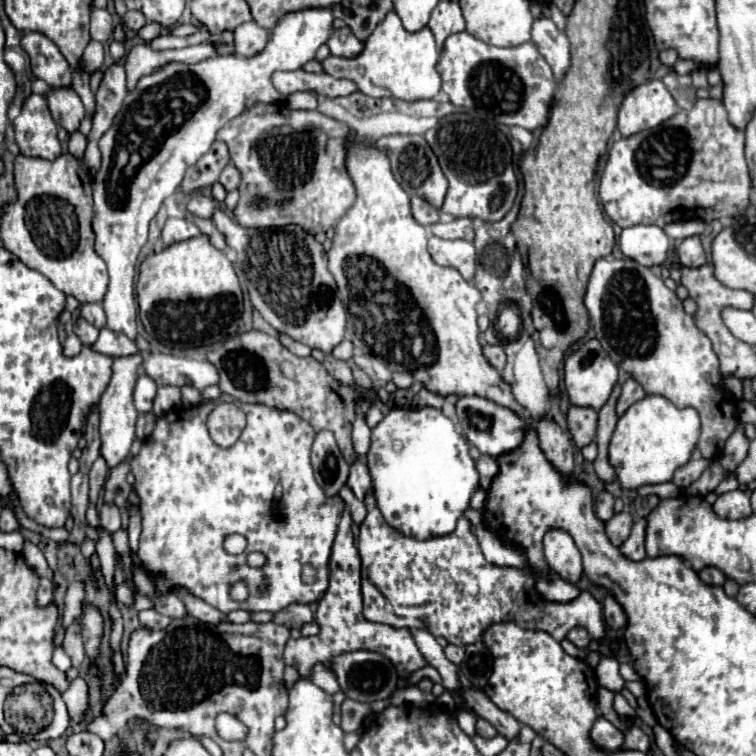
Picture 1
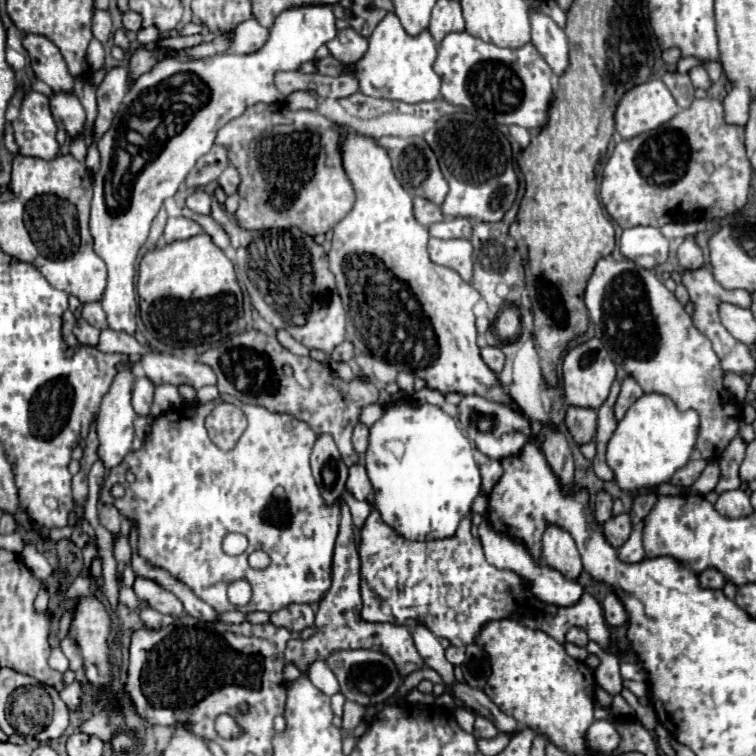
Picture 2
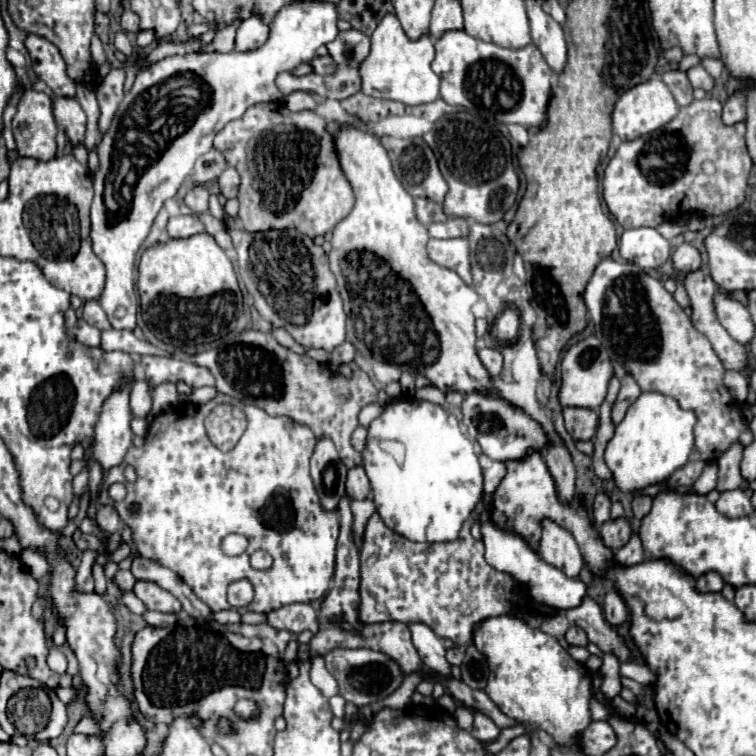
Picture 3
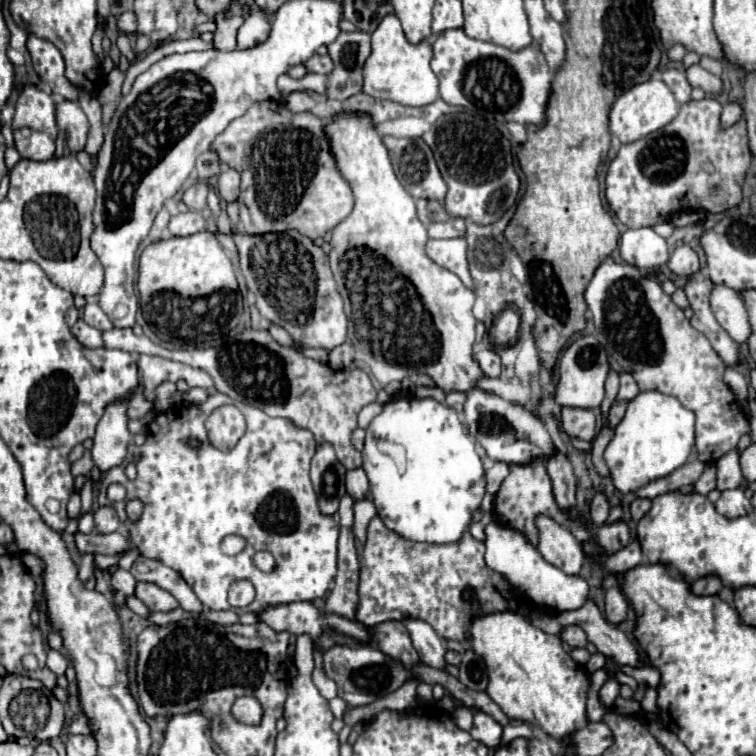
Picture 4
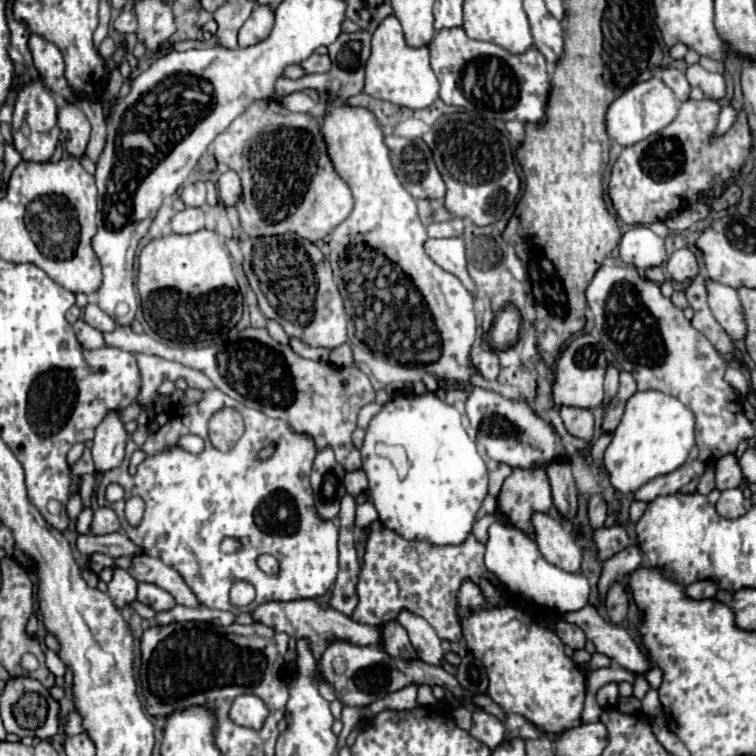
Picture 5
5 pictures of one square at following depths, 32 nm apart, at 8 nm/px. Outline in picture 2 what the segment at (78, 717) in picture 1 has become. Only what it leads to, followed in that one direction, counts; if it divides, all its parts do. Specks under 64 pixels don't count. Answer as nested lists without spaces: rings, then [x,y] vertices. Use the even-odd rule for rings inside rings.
[[[74,681],[59,693],[62,701],[68,707],[68,710],[76,712],[80,708],[81,697],[83,695],[83,686],[81,683]]]

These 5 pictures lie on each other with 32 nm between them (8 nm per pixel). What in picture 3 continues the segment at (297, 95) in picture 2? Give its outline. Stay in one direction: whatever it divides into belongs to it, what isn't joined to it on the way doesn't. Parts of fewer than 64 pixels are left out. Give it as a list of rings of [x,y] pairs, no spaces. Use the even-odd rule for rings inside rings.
[[[292,92],[290,96],[286,96],[286,106],[292,112],[300,112],[300,110],[314,110],[316,108],[316,100],[310,92]]]

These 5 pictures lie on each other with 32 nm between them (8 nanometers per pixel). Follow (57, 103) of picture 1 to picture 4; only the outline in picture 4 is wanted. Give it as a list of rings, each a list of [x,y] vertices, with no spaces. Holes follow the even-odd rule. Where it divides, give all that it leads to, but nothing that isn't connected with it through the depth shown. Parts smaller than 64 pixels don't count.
[[[62,100],[56,104],[56,122],[58,128],[66,134],[66,144],[72,152],[78,152],[86,144],[88,134],[88,120],[78,102]]]

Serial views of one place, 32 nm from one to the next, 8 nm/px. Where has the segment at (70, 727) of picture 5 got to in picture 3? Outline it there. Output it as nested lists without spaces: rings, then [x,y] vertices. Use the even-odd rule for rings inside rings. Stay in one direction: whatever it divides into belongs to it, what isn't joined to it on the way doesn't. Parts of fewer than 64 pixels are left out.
[[[82,718],[82,720],[78,722],[78,726],[74,728],[74,733],[101,737],[104,736],[104,728],[102,728],[100,718]]]

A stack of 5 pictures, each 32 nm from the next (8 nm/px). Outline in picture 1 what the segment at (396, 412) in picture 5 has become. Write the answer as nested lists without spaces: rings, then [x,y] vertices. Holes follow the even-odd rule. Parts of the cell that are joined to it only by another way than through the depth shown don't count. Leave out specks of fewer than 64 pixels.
[[[392,408],[388,416],[372,430],[372,446],[366,456],[376,504],[384,520],[402,534],[418,540],[446,536],[456,528],[458,518],[470,506],[472,494],[478,490],[478,472],[468,452],[468,444],[440,410],[434,408]]]

